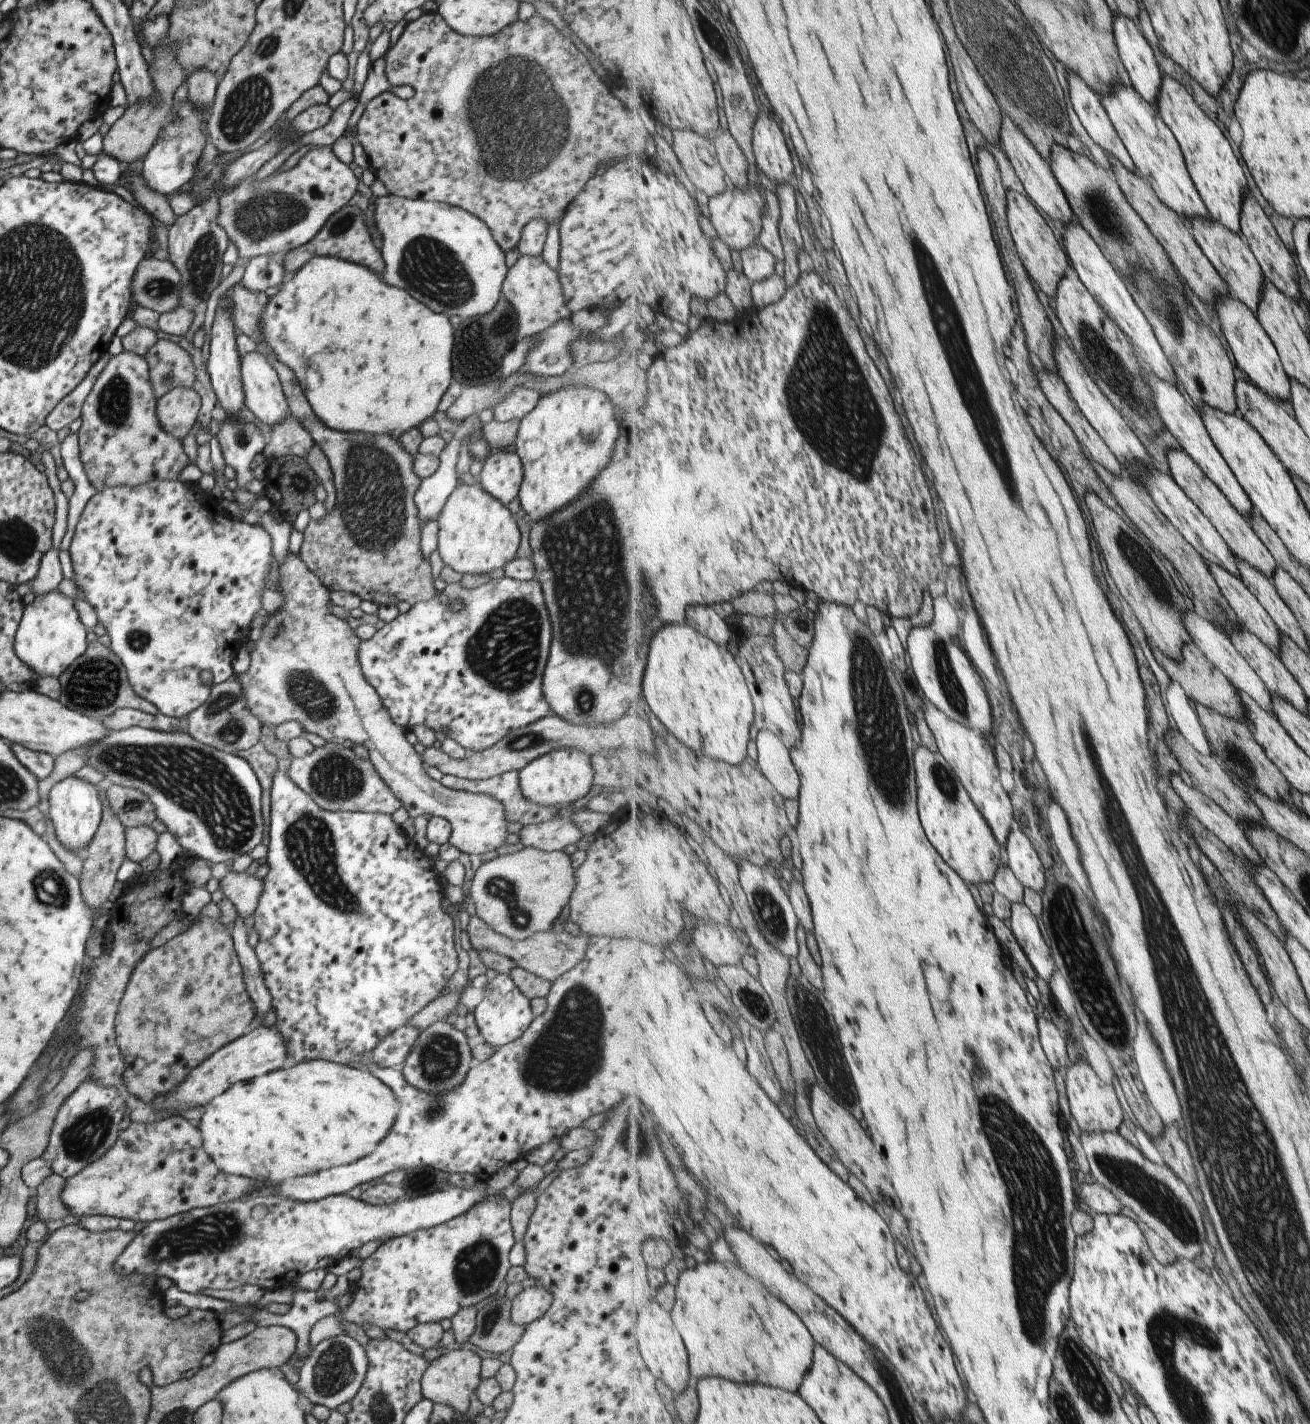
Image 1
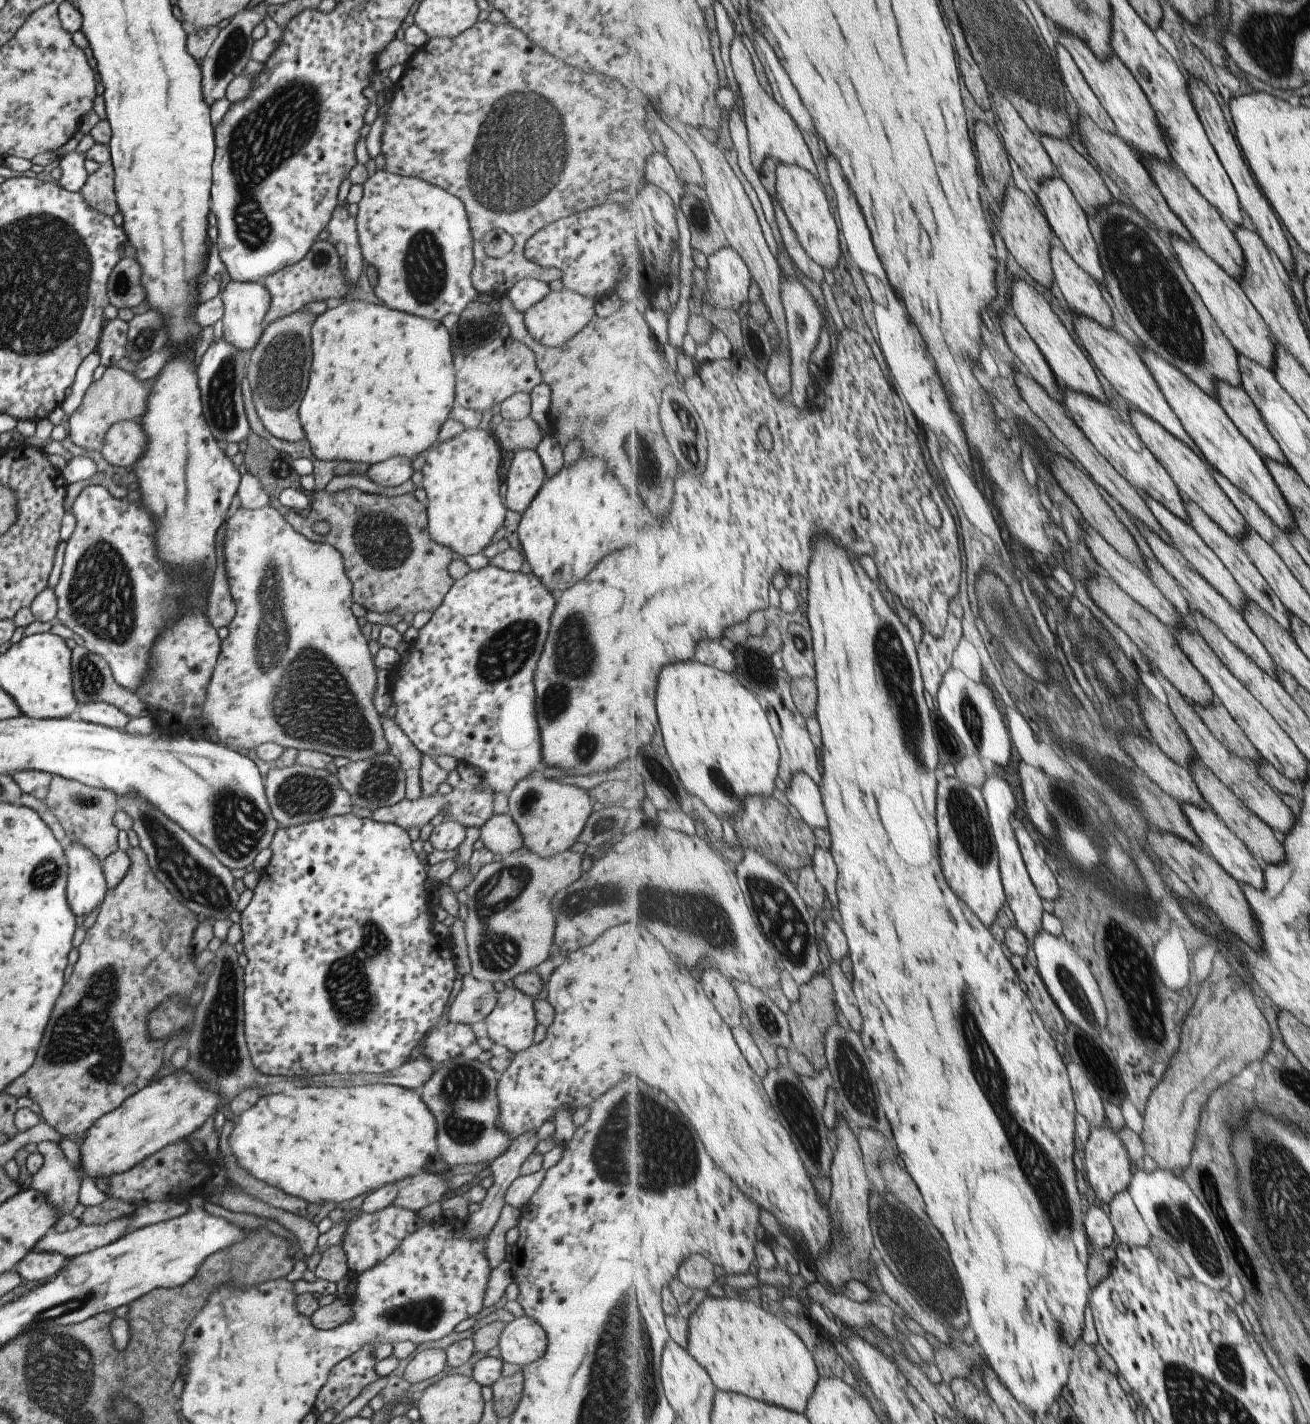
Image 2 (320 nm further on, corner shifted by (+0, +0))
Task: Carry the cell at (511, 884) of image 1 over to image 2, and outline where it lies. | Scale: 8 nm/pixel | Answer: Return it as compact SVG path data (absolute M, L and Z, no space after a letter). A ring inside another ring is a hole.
M570 850L542 859L529 851L503 856L498 862L481 866L473 880L464 888L467 895L463 905L465 946L471 967L471 976L481 982L507 982L521 972L534 971L553 950L555 916L551 900L559 889L574 883L581 874L582 854Z

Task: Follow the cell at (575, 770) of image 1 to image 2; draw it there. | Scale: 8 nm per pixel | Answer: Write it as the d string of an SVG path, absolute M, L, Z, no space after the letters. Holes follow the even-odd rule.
M539 778L521 779L507 794L508 815L521 835L522 846L542 859L569 850L577 842L585 821L596 808L587 790Z

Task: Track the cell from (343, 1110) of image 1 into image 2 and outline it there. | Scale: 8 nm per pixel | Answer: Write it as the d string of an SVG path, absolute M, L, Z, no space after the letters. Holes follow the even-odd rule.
M367 1084L363 1086L341 1086L341 1088L329 1088L327 1086L327 1100L323 1100L323 1094L317 1096L315 1104L311 1104L319 1110L315 1112L297 1112L297 1096L287 1096L283 1092L272 1093L267 1096L259 1096L255 1104L247 1106L237 1117L237 1124L231 1128L227 1140L229 1140L228 1149L230 1155L236 1159L236 1164L243 1168L249 1176L273 1186L275 1191L307 1200L312 1204L322 1204L323 1202L341 1202L343 1200L356 1199L358 1196L366 1196L367 1192L382 1188L384 1185L399 1180L408 1182L417 1173L424 1171L425 1161L431 1158L436 1152L435 1143L435 1122L431 1112L425 1107L411 1089L387 1084Z

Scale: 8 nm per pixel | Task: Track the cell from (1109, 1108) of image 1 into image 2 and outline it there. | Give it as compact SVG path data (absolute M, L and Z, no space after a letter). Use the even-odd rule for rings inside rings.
M1093 1127L1088 1143L1084 1146L1086 1161L1087 1183L1093 1188L1097 1196L1097 1203L1111 1204L1120 1192L1127 1191L1130 1187L1133 1170L1132 1162L1125 1144L1118 1134L1110 1127Z

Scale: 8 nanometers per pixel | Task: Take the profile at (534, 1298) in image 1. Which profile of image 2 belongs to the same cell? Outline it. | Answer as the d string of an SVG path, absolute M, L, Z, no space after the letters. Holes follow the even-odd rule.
M526 1315L515 1316L511 1322L504 1324L498 1346L499 1358L503 1362L522 1367L545 1352L545 1332Z

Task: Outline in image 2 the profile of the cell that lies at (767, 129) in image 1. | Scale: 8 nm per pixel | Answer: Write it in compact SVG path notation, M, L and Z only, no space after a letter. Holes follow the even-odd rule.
M777 163L776 174L777 198L797 233L801 246L817 264L827 270L835 270L841 260L839 226L835 216L831 214L831 206L821 180L805 168L787 163Z

